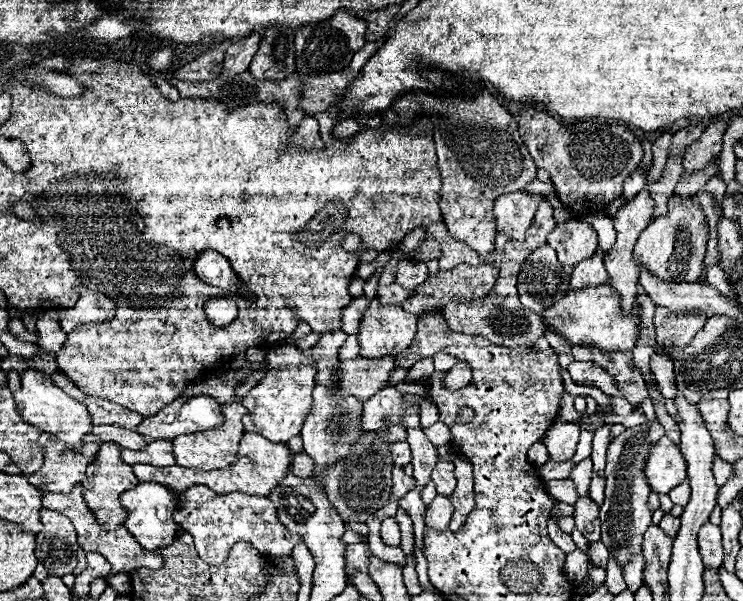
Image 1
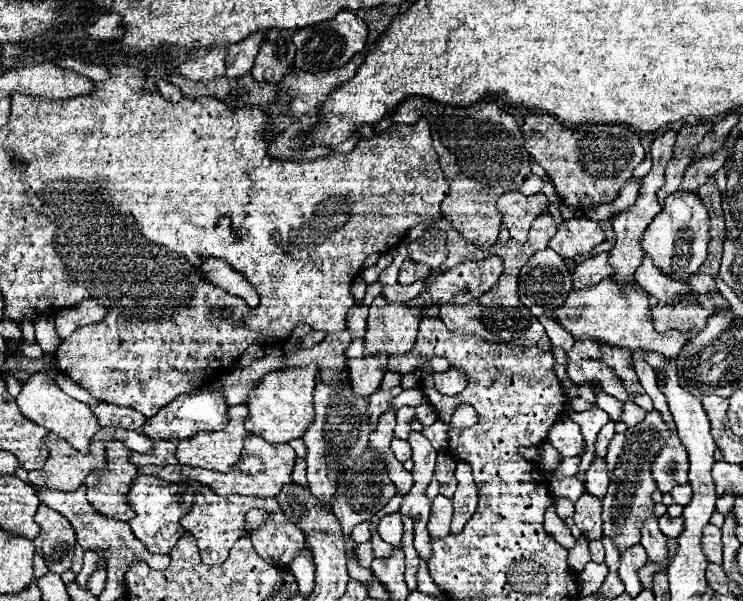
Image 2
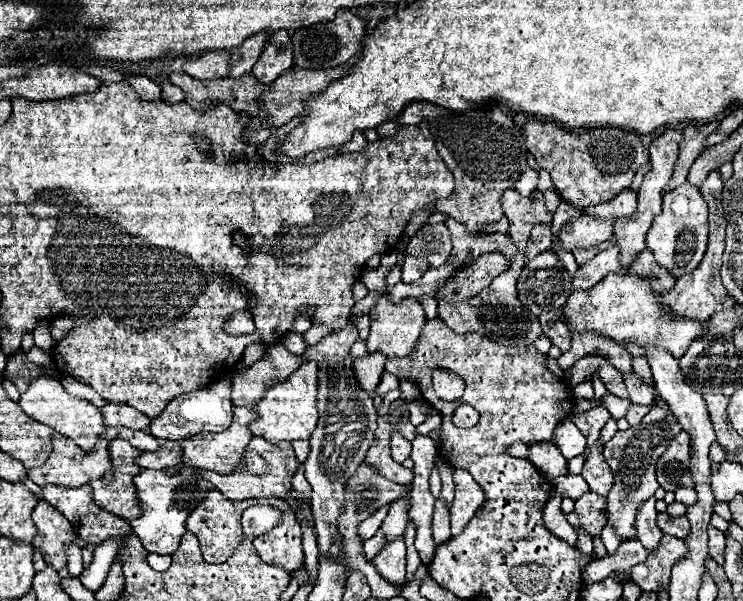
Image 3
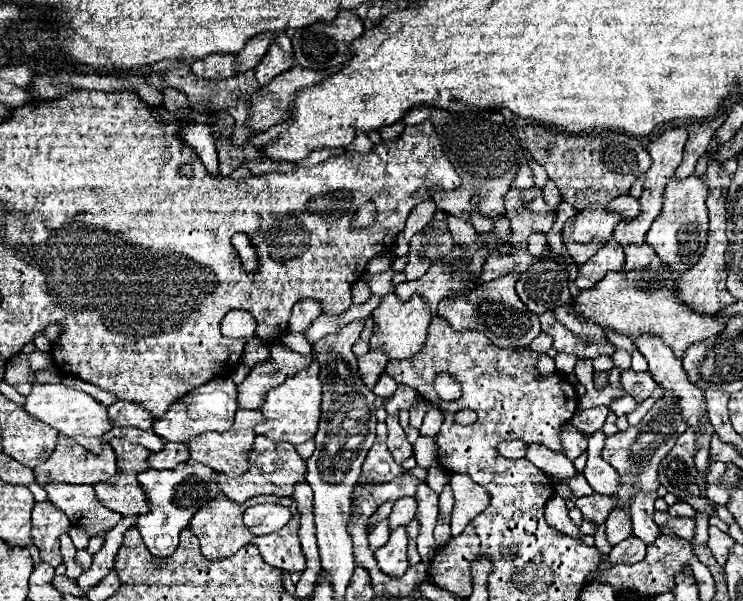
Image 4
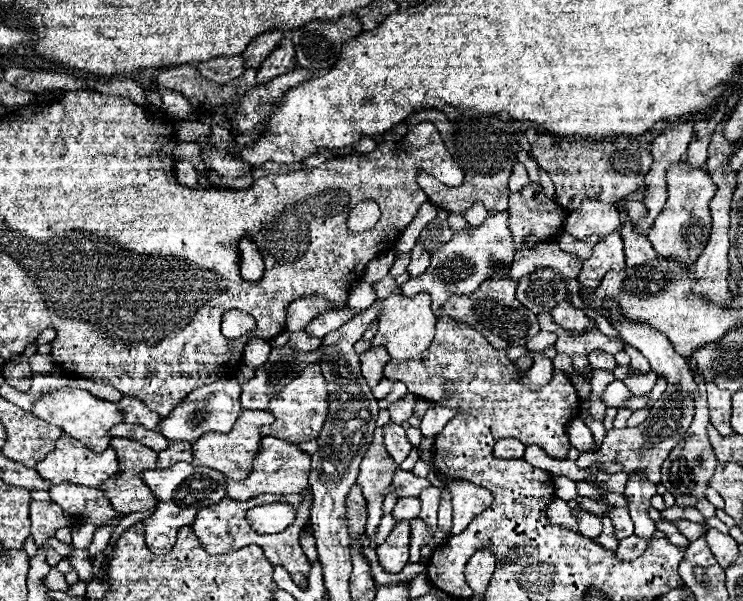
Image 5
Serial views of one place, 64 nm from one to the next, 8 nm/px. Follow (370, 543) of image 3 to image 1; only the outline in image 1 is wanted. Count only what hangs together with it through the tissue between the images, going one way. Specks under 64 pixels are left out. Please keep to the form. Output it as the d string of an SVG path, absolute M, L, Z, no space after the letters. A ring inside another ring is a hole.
M358 542L358 544L348 544L346 546L346 584L352 584L352 578L354 578L354 572L366 572L368 568L368 556L366 556L366 550L368 546Z

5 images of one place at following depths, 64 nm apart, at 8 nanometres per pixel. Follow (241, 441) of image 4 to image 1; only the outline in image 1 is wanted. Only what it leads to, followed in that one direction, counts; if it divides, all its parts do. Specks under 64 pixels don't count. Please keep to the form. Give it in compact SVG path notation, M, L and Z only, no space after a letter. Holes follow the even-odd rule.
M222 404L220 410L224 416L224 424L220 428L206 430L206 432L194 432L194 434L178 436L176 440L172 440L174 458L178 466L198 468L198 470L220 470L236 460L236 448L238 448L240 436L244 434L242 416L246 414L246 408L242 404Z

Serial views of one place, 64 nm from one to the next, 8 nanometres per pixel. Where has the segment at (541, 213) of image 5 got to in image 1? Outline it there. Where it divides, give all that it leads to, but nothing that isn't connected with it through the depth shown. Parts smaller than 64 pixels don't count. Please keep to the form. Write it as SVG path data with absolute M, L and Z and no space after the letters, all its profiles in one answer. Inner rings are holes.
M524 190L500 196L494 204L496 230L508 234L514 240L524 240L524 234L530 228L536 208L542 200L544 196L528 194Z

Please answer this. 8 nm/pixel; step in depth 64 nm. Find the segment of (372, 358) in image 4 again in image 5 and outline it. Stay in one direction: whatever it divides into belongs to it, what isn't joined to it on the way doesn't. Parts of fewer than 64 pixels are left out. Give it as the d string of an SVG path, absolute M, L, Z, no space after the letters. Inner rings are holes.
M372 348L364 354L360 354L360 368L362 368L362 376L366 378L368 386L374 388L380 380L382 380L382 372L384 372L384 366L388 364L390 356L384 348Z

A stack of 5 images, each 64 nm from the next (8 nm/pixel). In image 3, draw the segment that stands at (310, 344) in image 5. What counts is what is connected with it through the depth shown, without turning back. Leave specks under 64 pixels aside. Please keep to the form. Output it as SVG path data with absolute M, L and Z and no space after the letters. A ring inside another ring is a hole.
M290 332L288 336L284 336L282 344L284 344L284 348L286 348L288 352L292 352L292 354L296 354L296 356L304 354L304 350L306 350L306 344L304 344L302 336L292 336L292 332Z

